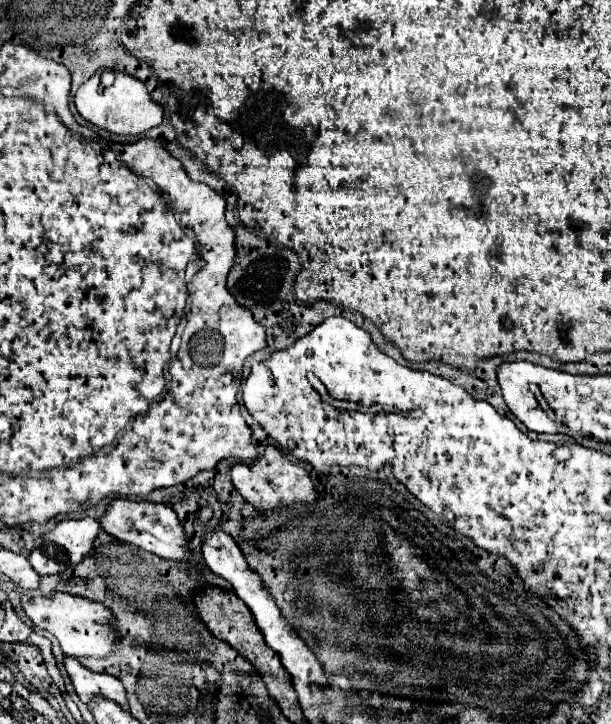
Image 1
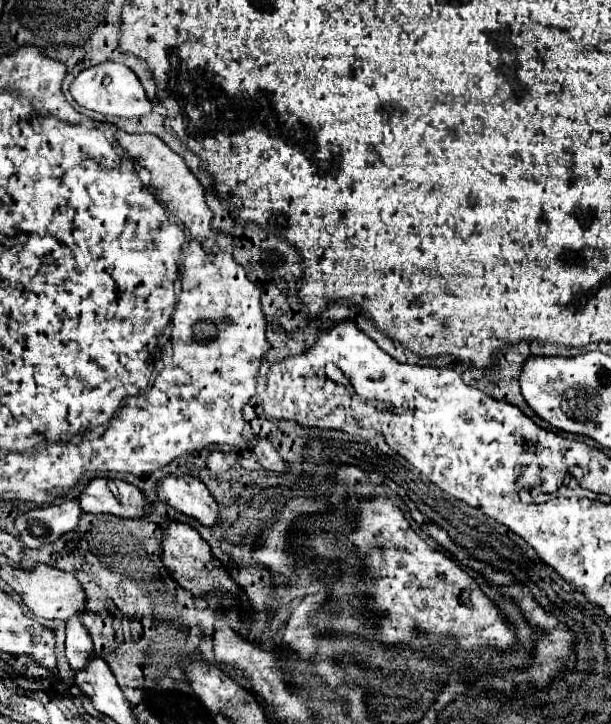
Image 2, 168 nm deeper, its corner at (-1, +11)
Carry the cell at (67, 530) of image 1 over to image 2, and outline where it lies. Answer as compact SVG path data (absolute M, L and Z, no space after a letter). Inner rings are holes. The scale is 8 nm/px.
M63 501L59 505L33 507L25 513L19 513L15 519L15 529L25 547L37 549L45 543L59 539L63 533L73 531L81 517L79 501Z

